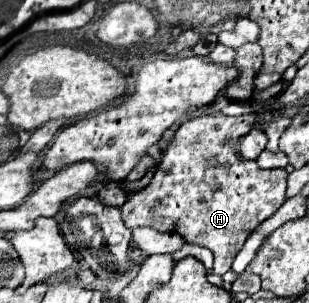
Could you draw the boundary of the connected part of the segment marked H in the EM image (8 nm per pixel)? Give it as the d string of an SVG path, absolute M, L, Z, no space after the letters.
M206 114L184 122L176 130L148 188L130 196L120 208L126 228L150 226L158 232L180 234L186 244L212 250L212 272L224 276L248 234L270 218L286 200L288 172L284 168L262 170L254 160L244 160L240 156L238 140L246 136L250 128L254 128L254 114L236 118Z

